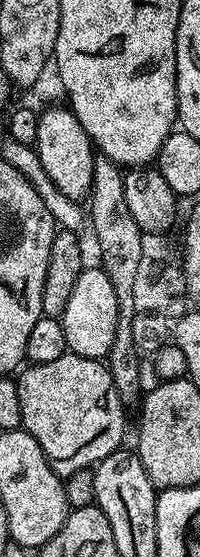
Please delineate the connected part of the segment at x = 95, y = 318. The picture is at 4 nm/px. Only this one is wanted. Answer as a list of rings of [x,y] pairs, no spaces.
[[[99,265],[91,266],[81,270],[78,284],[74,284],[74,292],[70,292],[70,300],[66,300],[62,321],[66,332],[66,344],[71,353],[83,358],[104,360],[111,355],[116,335],[121,333],[122,307],[114,284],[110,284],[110,276],[106,276],[106,272]]]

